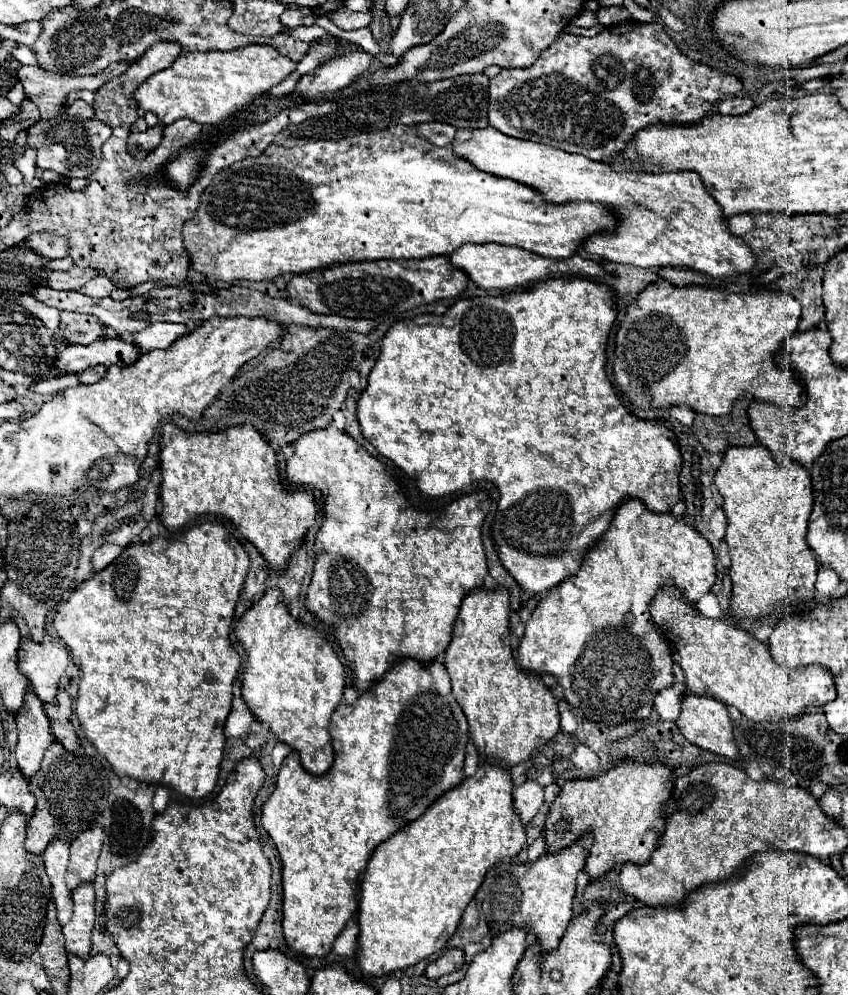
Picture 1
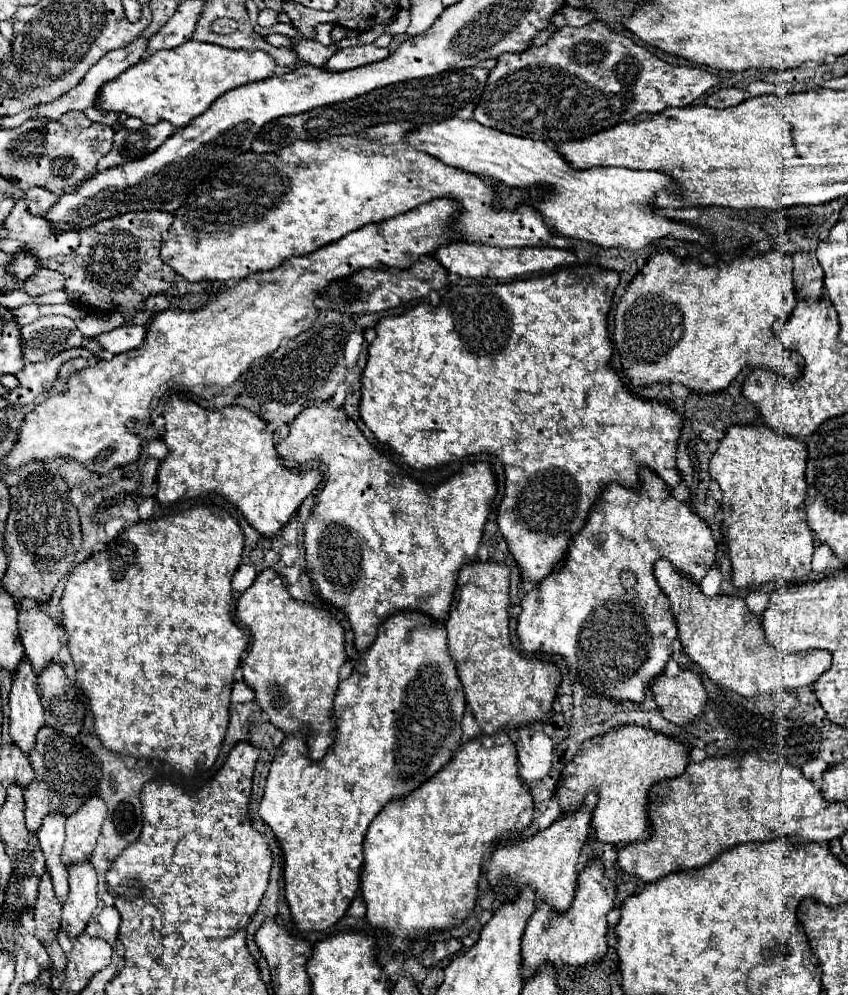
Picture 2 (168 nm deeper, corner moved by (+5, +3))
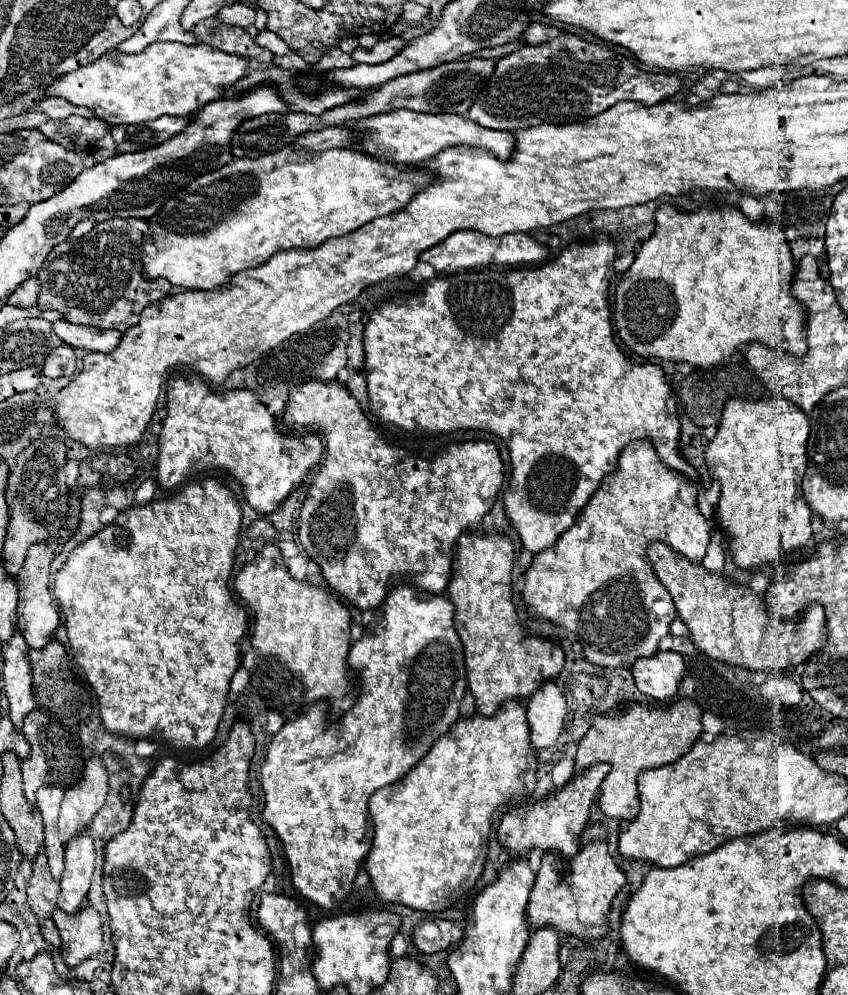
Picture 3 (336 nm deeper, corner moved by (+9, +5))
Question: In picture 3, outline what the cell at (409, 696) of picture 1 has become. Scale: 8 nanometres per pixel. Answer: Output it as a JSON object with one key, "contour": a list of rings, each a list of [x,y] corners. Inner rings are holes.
{"contour":[[[399,584],[393,592],[389,592],[385,606],[379,606],[377,610],[373,610],[373,616],[367,624],[365,634],[361,636],[359,642],[355,642],[349,650],[347,656],[347,666],[349,670],[355,674],[355,680],[359,684],[359,696],[353,704],[353,708],[349,712],[345,712],[345,716],[341,716],[341,720],[337,720],[337,724],[327,726],[325,724],[325,708],[321,708],[321,704],[313,704],[313,708],[305,708],[305,712],[301,712],[295,720],[289,720],[283,724],[283,728],[275,734],[273,742],[269,744],[267,750],[267,758],[265,764],[261,768],[261,786],[265,792],[265,810],[263,810],[263,818],[271,824],[271,828],[277,832],[277,836],[283,842],[285,848],[285,856],[291,868],[291,882],[295,886],[295,890],[309,902],[313,902],[315,906],[319,906],[321,910],[335,910],[339,908],[347,896],[351,894],[351,886],[353,880],[371,848],[371,838],[373,838],[373,822],[369,816],[369,798],[373,796],[375,790],[389,786],[397,780],[401,780],[407,772],[411,772],[417,762],[431,750],[433,742],[443,736],[457,720],[459,720],[459,704],[463,700],[463,694],[467,690],[467,678],[465,678],[465,662],[463,662],[463,646],[461,640],[453,628],[453,614],[455,614],[455,606],[443,598],[443,596],[435,596],[429,592],[421,592],[417,588],[411,588],[407,584]]]}

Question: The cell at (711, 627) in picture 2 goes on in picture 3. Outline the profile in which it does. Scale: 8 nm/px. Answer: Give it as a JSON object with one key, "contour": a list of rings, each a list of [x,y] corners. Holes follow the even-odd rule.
{"contour":[[[653,542],[647,558],[653,564],[659,582],[669,590],[693,646],[711,660],[747,670],[789,672],[799,664],[805,664],[827,644],[825,614],[819,604],[809,604],[809,608],[795,618],[799,622],[773,620],[765,608],[765,600],[749,586],[735,586],[721,576],[709,576],[703,566],[691,564],[663,542]]]}

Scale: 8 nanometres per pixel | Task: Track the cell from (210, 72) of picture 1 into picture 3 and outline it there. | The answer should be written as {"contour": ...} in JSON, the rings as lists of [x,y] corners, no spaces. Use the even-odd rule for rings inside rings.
{"contour":[[[157,42],[151,44],[145,52],[139,52],[137,56],[121,56],[121,52],[117,50],[107,52],[105,56],[97,58],[93,64],[81,66],[75,72],[55,80],[53,86],[47,86],[47,96],[65,98],[75,106],[87,106],[97,114],[97,118],[105,120],[111,126],[139,124],[139,122],[157,120],[163,114],[193,116],[199,108],[203,108],[207,102],[217,100],[225,90],[233,88],[247,74],[249,74],[249,60],[243,56],[225,54],[205,44],[187,46],[181,42]]]}

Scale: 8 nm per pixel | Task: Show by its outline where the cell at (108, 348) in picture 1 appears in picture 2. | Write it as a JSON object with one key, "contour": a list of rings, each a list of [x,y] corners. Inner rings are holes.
{"contour":[[[71,348],[71,350],[65,350],[49,360],[43,360],[37,364],[27,364],[21,372],[15,374],[15,378],[19,380],[19,386],[13,390],[7,390],[7,394],[5,394],[7,402],[11,402],[11,404],[35,402],[37,394],[51,390],[53,382],[57,380],[57,372],[59,372],[61,364],[71,358],[77,358],[77,356],[89,358],[93,354],[83,348]]]}

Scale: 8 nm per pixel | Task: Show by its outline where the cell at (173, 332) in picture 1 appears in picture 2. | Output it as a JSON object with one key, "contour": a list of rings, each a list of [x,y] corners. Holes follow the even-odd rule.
{"contour":[[[119,326],[111,332],[105,332],[105,334],[99,334],[99,336],[93,336],[93,340],[109,354],[121,354],[121,352],[127,352],[127,350],[133,350],[137,346],[143,344],[145,340],[145,334],[147,334],[147,328],[145,326]]]}

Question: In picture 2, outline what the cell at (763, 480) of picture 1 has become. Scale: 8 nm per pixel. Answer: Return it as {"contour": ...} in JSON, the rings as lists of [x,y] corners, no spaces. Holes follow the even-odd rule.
{"contour":[[[735,424],[719,442],[709,462],[709,474],[723,490],[721,524],[737,588],[809,576],[815,548],[803,508],[807,460],[805,442],[771,430],[767,424]]]}

